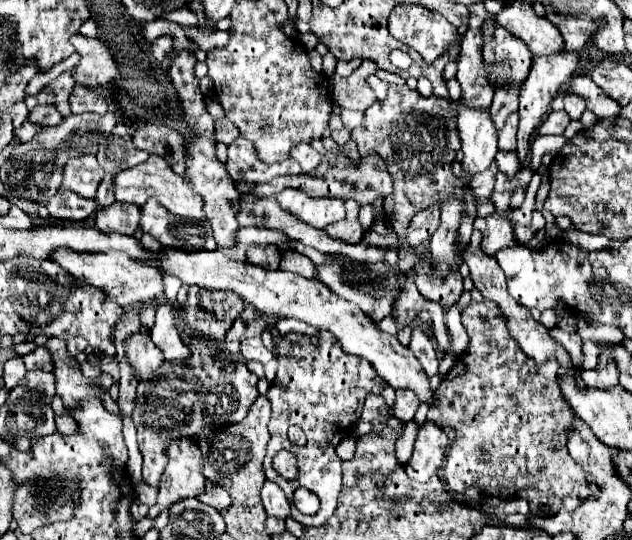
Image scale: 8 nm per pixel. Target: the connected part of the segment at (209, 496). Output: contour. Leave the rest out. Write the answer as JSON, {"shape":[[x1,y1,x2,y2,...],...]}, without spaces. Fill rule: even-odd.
{"shape":[[212,482,207,483,205,493,197,497,197,499,218,511,226,509,232,502,230,495,222,487,216,486]]}

